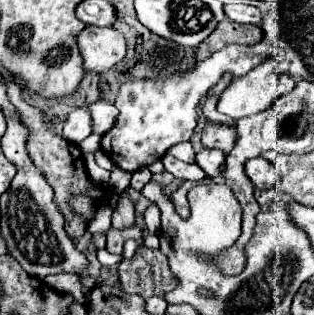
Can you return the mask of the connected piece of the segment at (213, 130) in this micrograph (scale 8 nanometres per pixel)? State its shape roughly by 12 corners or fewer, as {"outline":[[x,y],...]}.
{"outline":[[208,122],[202,132],[204,148],[228,154],[238,140],[232,126]]}

